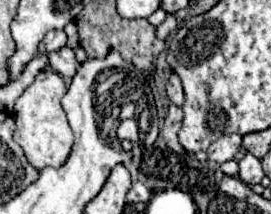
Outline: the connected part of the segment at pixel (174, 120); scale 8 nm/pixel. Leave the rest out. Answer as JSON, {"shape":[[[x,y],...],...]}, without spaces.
{"shape":[[[170,105],[168,107],[168,113],[166,113],[166,119],[164,119],[164,141],[166,141],[166,145],[172,151],[186,153],[184,147],[180,145],[180,141],[178,141],[180,125],[182,125],[182,109],[176,107],[176,105]]]}

